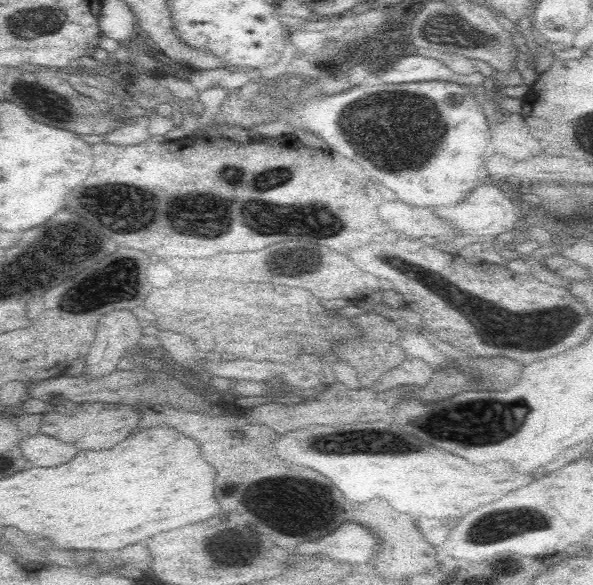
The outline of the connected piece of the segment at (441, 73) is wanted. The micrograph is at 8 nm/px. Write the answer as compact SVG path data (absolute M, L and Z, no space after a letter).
M408 55L406 59L376 71L378 81L382 83L410 83L410 81L436 81L436 79L448 79L453 83L462 83L461 75L453 73L439 59L430 55Z

